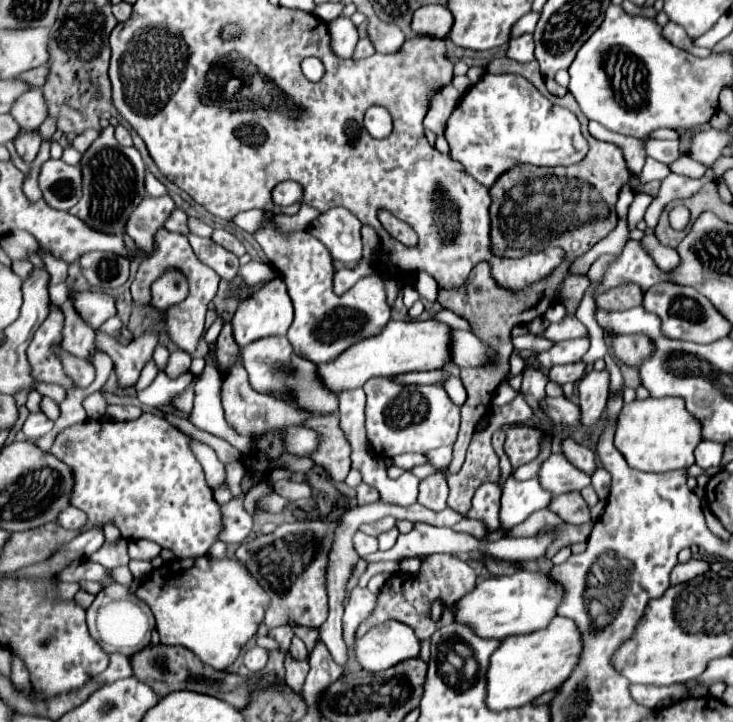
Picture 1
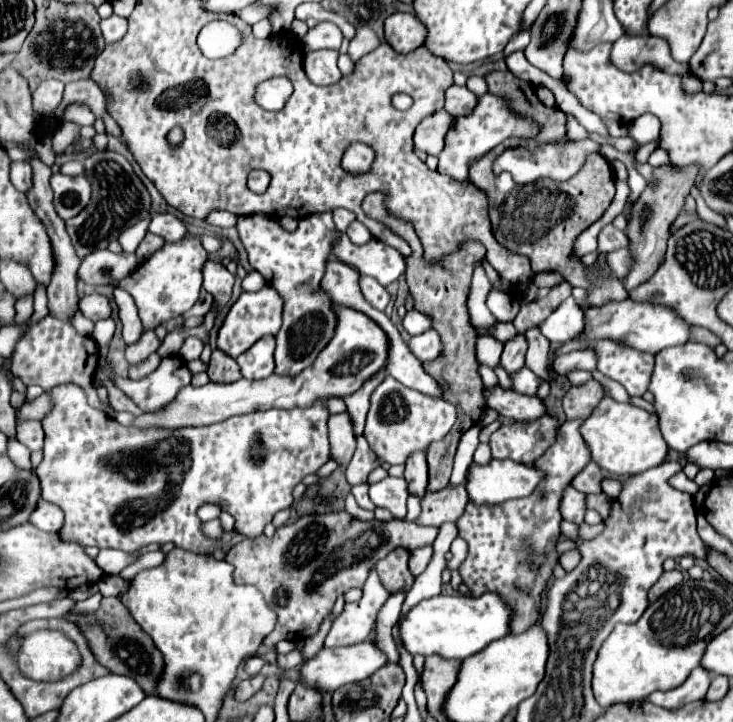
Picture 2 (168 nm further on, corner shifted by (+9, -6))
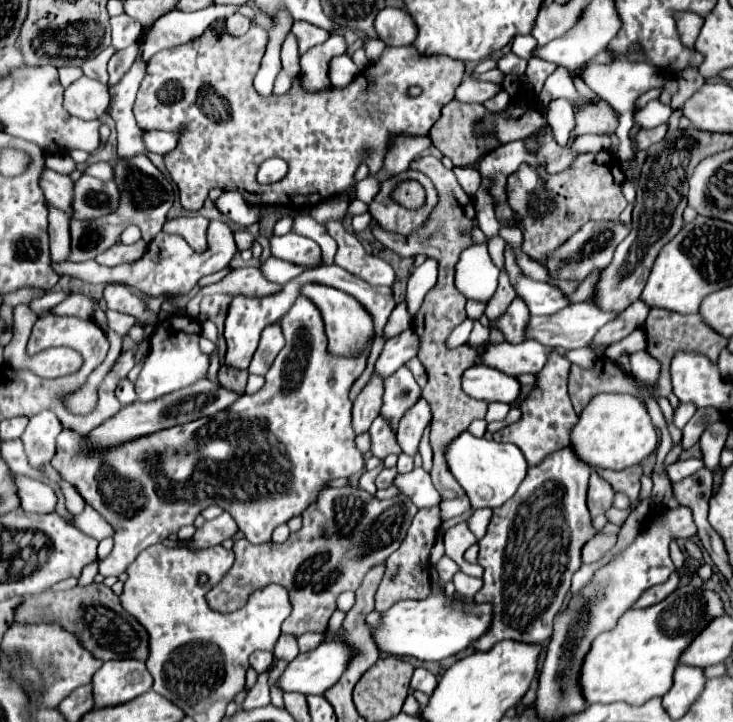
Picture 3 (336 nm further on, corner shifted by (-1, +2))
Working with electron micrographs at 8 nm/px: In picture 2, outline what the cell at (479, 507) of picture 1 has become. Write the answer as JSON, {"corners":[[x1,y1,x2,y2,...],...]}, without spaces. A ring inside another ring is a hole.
{"corners":[[571,419,571,421,565,421,561,425,561,429,557,433,557,441,535,463,535,467,545,471,547,477,537,487,537,491,531,493,531,497,523,497,523,499,517,499,517,501,505,501,505,503,497,503,497,505,477,505,477,503,469,501,463,515,455,521,457,529,459,529,459,537,463,537,469,545,467,559,457,569,463,583,469,587,471,595,475,595,475,597,479,597,487,591,501,593,501,597,505,597,505,601,509,605,513,605,513,609,515,609,515,617,513,617,513,627,515,629,513,629,513,633,523,633,525,629,529,629,529,625,533,625,537,621,531,615,539,617,539,613,541,613,541,595,545,593,549,581,553,579,553,565,559,559,559,555,555,551,555,545,557,545,557,537,561,533,559,531,559,523,561,523,559,499,561,499,563,489,569,485,569,481,591,459,589,445,581,437,581,425,583,425,583,419]]}

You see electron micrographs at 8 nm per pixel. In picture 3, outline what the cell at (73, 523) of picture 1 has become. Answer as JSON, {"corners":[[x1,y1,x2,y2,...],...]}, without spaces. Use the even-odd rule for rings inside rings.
{"corners":[[13,473,17,497,21,501,21,507,31,513,51,513,57,507,57,495,49,483,31,479,27,475]]}

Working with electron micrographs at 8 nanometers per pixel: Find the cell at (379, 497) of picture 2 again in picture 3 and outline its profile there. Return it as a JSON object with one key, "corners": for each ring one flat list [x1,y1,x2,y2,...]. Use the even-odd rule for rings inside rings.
{"corners":[[413,469,411,473,405,475,397,475,395,485,401,493,407,493,407,497,411,497,411,501,423,509,423,507,435,507,441,503,439,493,435,491,431,477,425,469]]}

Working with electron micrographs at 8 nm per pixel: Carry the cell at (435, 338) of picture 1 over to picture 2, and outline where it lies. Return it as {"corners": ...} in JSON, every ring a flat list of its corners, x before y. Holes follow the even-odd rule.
{"corners":[[333,305,333,309,337,309,337,317,341,317,341,321,337,323,337,333,333,335,333,341,327,345,327,349,319,353,317,361,311,367,307,367,303,373,299,373,295,377,291,377,291,375,289,377,287,375,271,375,271,377,261,379,261,381,239,379,239,381,229,383,229,385,219,385,219,383,207,383,203,387,187,385,177,395,177,401,173,401,173,405,169,405,169,409,165,409,165,413,145,413,145,415,135,419,133,427,143,427,143,425,161,425,161,427,171,427,171,429,175,429,175,427,201,427,201,425,211,425,211,423,223,421,223,419,233,417,233,415,243,415,243,413,253,413,253,411,267,411,267,409,311,407,315,401,327,401,331,397,341,397,343,399,343,397,355,393,365,381,369,381,379,371,387,369,389,337,365,313,359,313,355,309,341,307,341,305]]}

